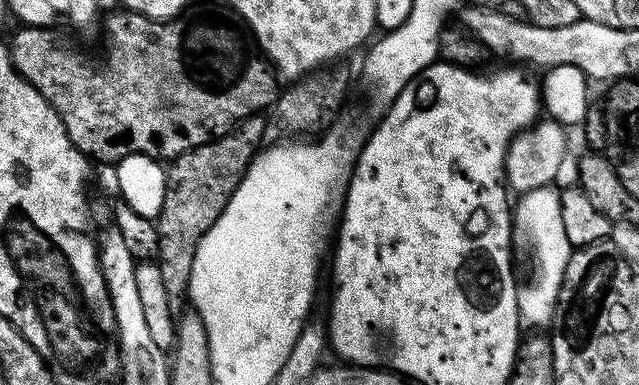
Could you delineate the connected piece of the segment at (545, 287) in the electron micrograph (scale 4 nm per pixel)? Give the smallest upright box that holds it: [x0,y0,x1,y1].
[512,184,572,322]

